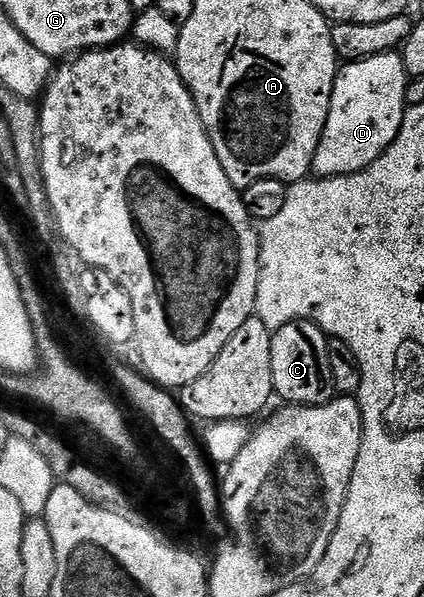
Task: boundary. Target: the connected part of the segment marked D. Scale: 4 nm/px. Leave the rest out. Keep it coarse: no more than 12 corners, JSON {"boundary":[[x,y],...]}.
{"boundary":[[401,53],[341,67],[313,173],[348,176],[396,140]]}

